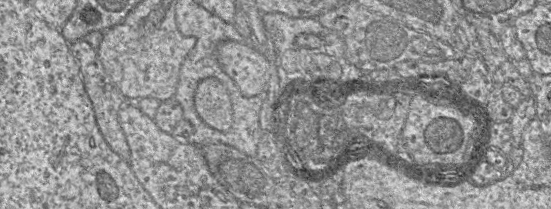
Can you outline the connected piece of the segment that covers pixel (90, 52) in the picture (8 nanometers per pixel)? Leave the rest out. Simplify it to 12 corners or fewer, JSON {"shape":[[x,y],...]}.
{"shape":[[69,42],[97,126],[124,160],[130,149],[119,121],[127,100],[90,43]]}

